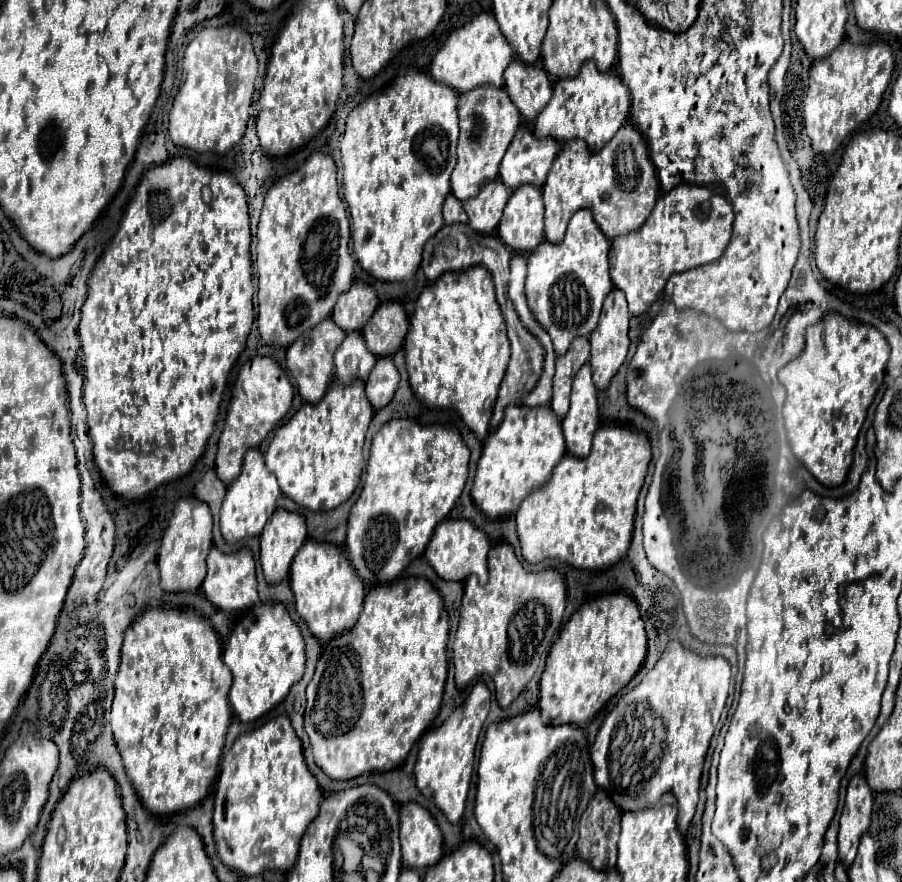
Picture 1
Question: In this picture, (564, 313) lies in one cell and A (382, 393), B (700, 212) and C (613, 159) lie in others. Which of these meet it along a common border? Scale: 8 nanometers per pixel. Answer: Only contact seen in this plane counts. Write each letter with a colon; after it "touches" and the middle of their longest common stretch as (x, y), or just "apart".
A: apart
B: touches (608, 264)
C: touches (571, 218)

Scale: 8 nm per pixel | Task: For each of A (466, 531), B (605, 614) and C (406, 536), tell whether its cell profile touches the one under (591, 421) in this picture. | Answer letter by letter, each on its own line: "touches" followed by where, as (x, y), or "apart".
A: apart
B: apart
C: apart

